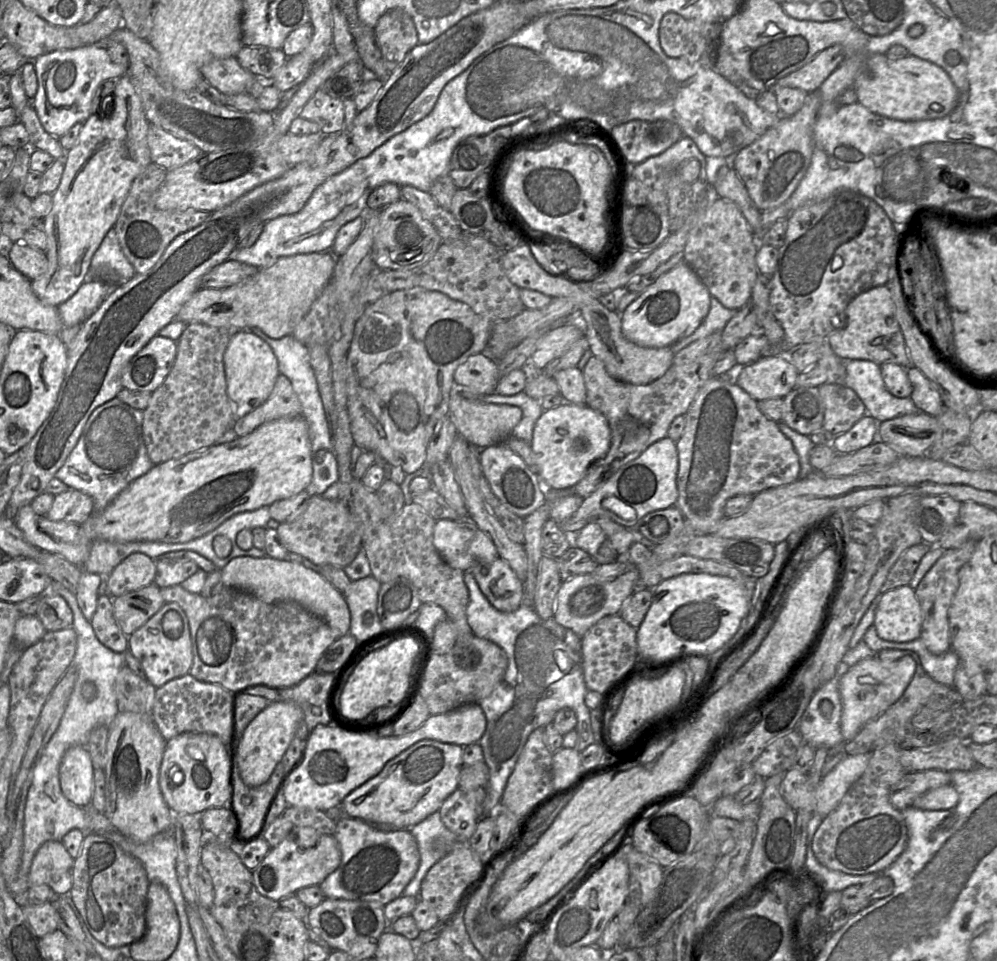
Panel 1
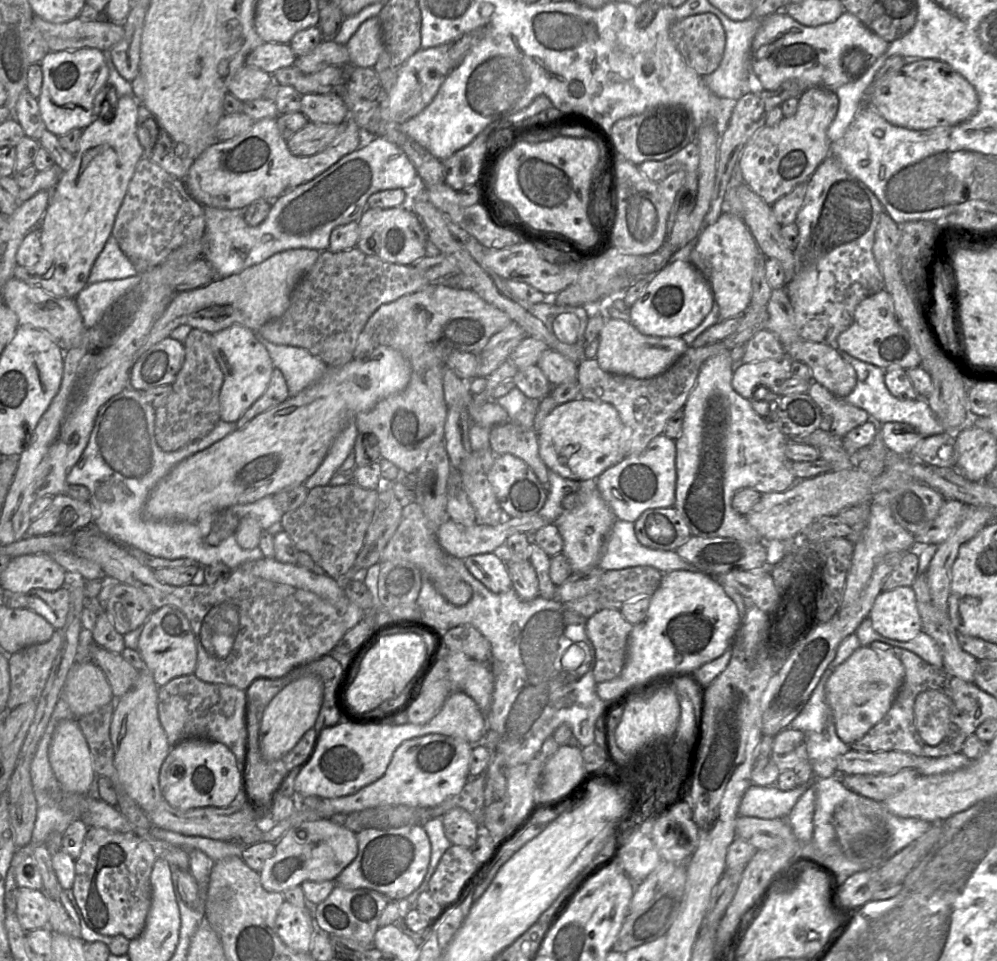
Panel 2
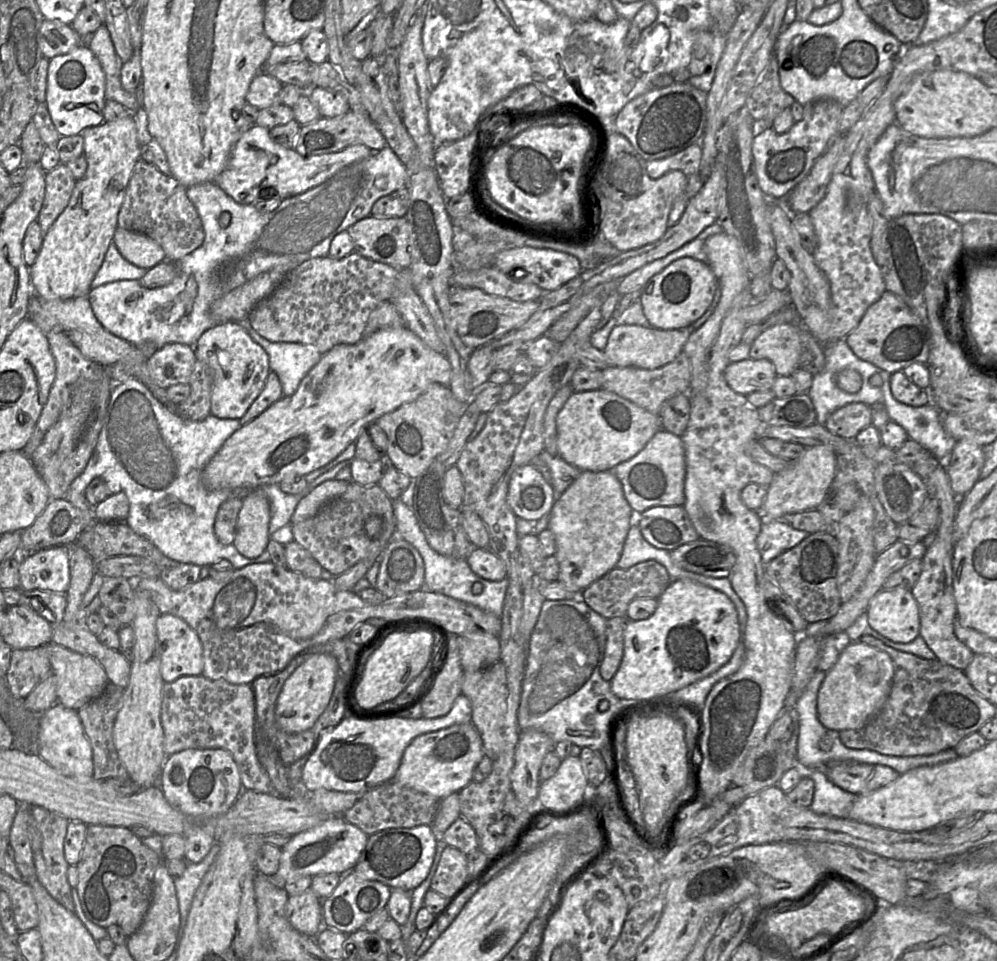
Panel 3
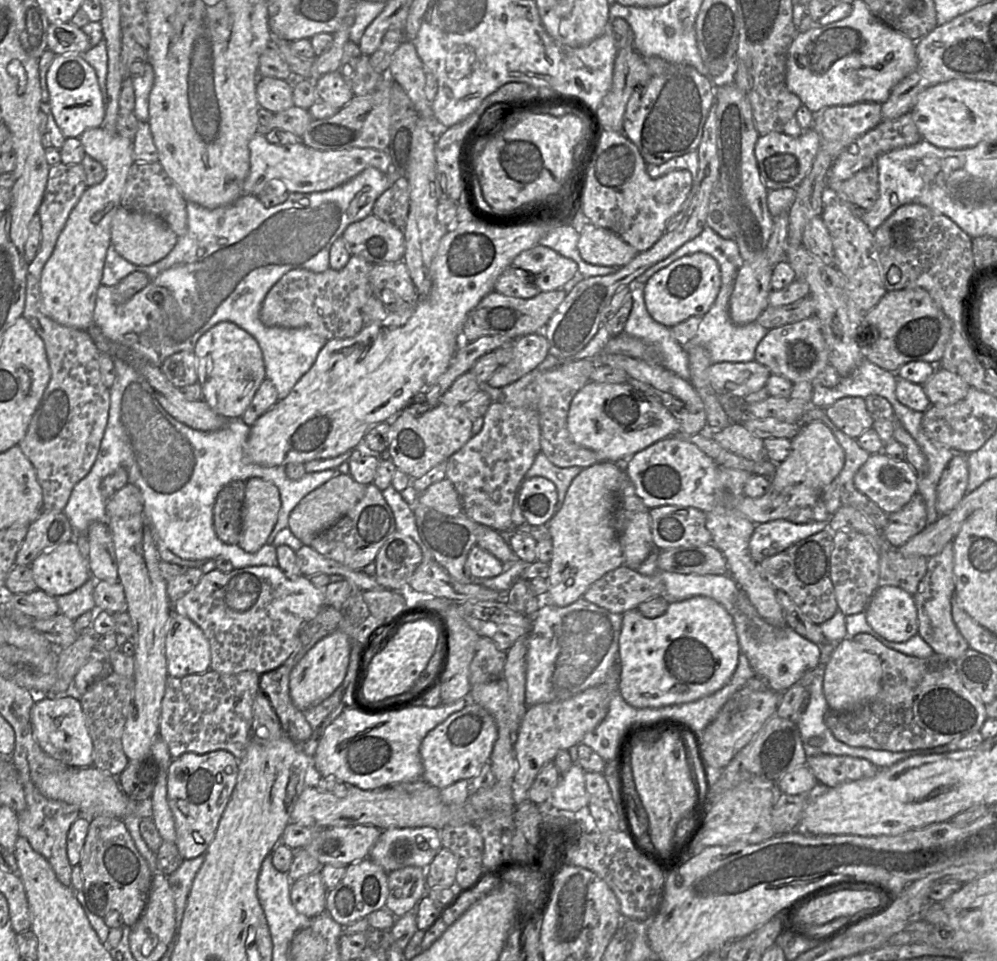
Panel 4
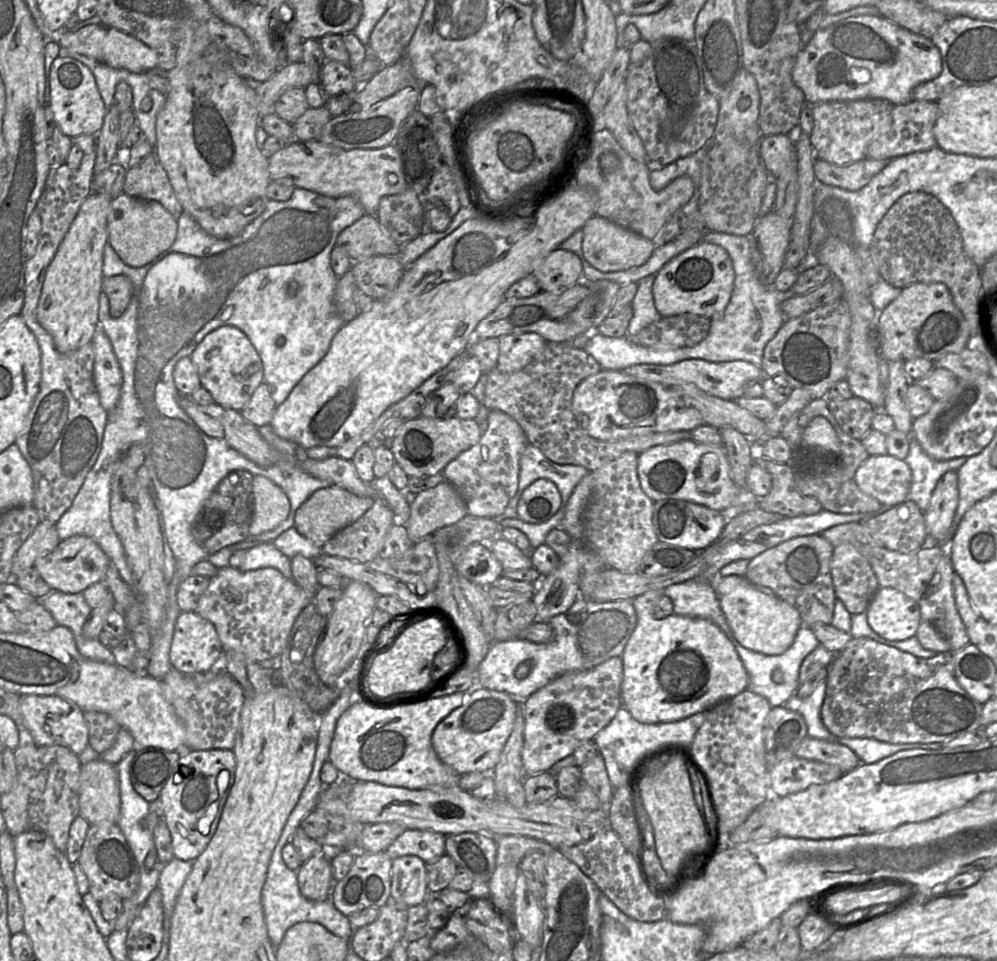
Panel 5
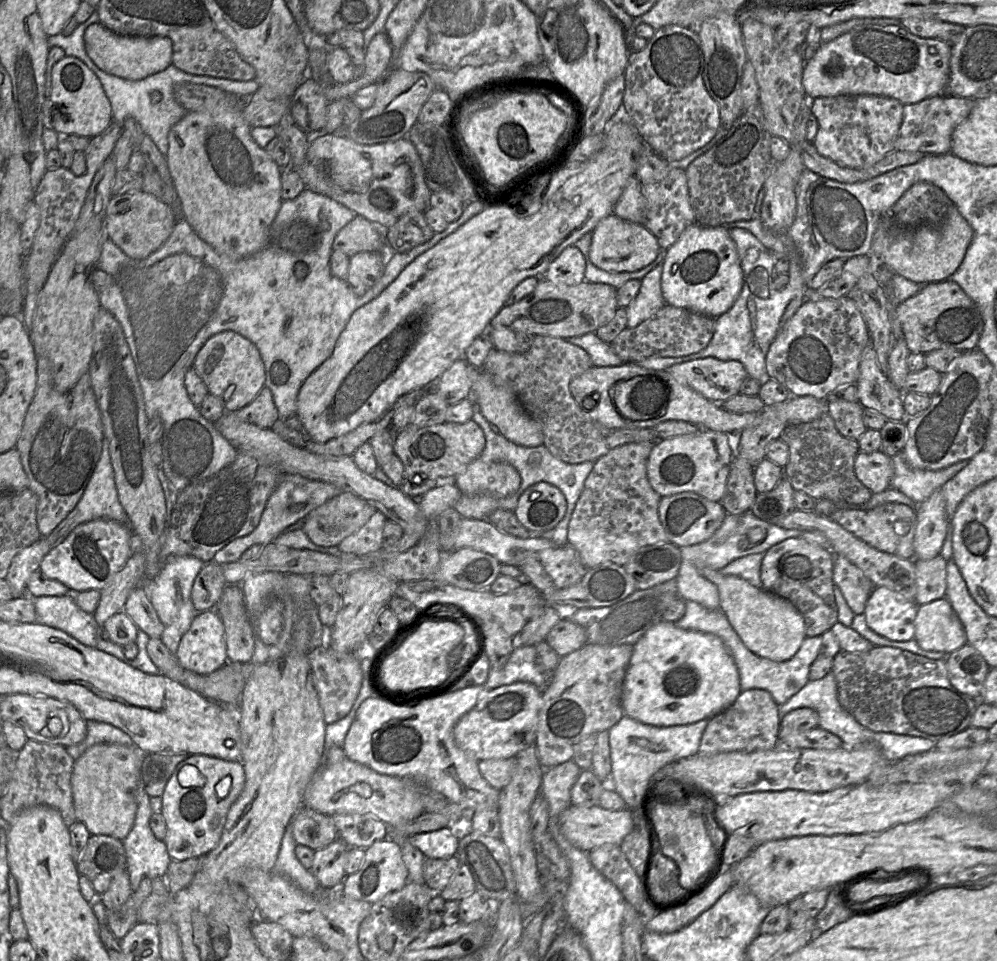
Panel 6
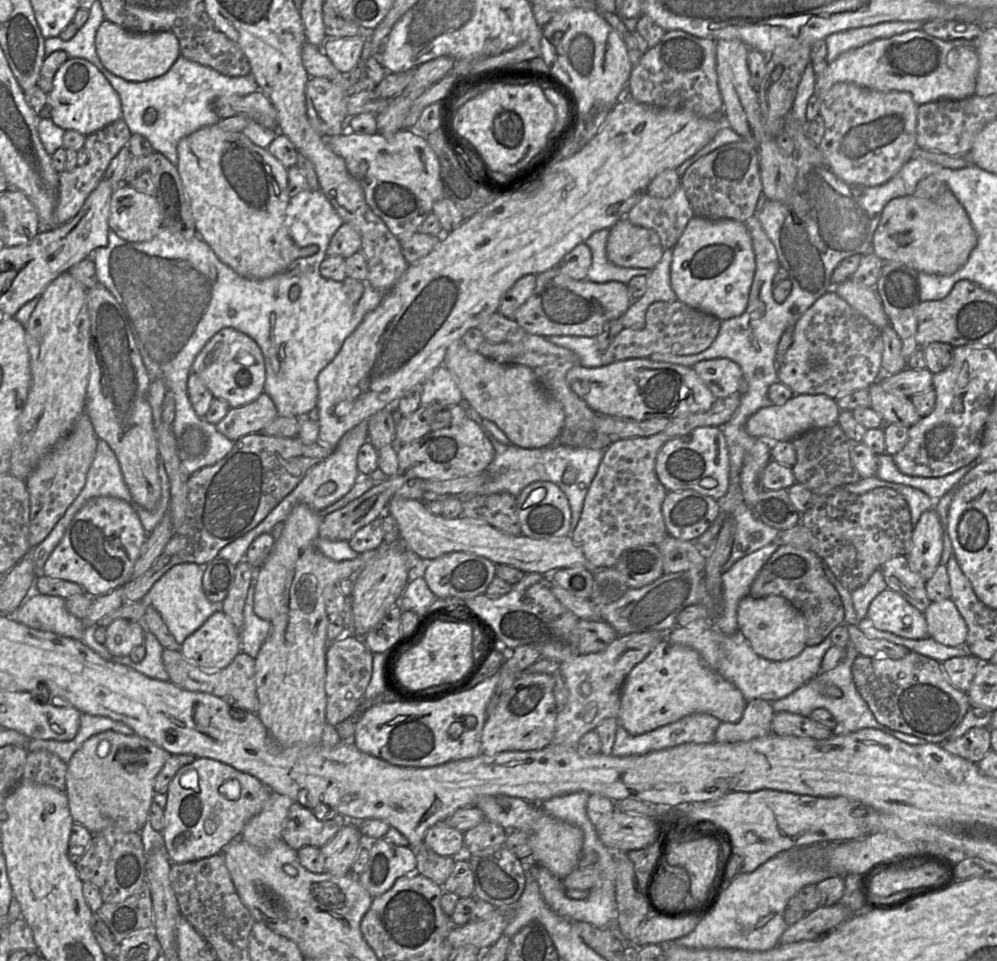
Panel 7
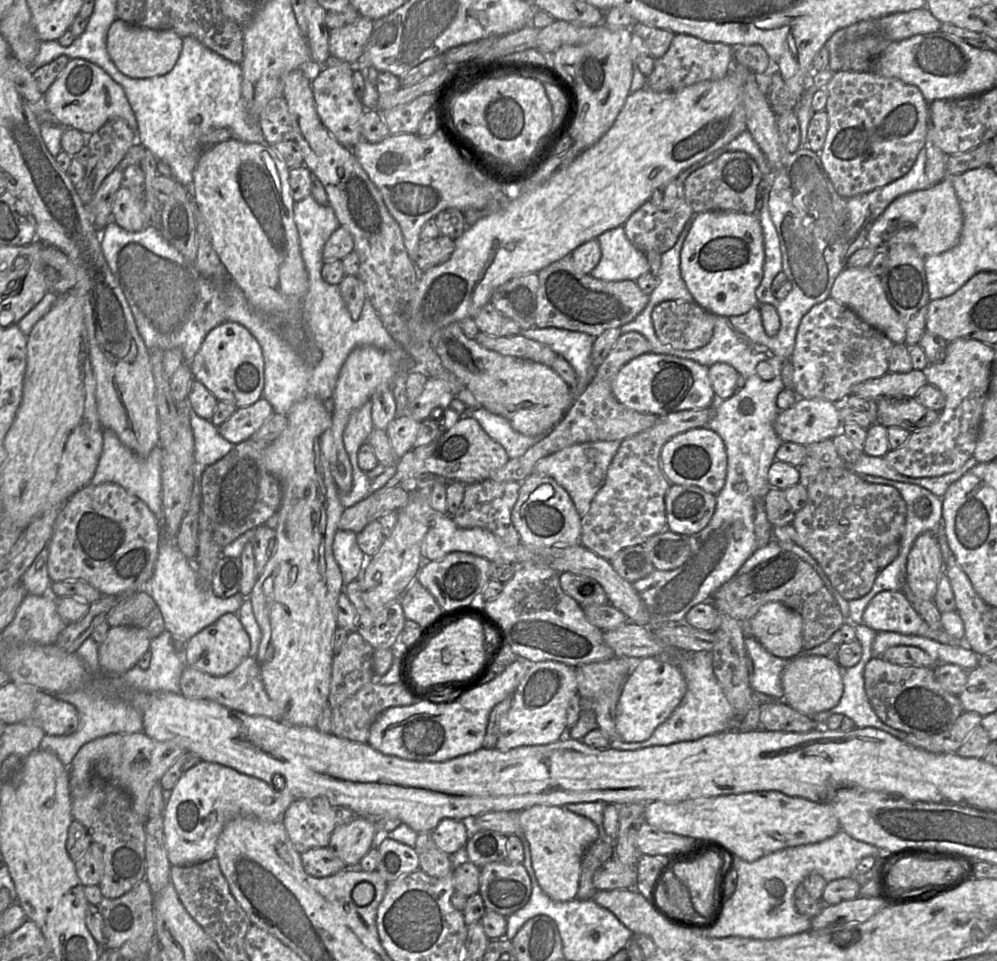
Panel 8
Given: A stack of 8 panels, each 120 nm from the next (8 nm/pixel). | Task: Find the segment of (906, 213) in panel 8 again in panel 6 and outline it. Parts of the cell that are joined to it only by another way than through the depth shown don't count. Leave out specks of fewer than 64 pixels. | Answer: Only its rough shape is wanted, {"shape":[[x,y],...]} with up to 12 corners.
{"shape":[[954,204],[937,226],[881,220],[877,264],[918,284],[962,264],[974,232]]}

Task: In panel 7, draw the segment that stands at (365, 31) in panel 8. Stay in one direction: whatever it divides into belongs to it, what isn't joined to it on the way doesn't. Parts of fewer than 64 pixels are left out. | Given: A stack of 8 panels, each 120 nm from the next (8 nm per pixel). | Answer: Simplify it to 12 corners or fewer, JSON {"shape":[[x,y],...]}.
{"shape":[[364,32],[326,38],[322,52],[338,71],[358,66]]}

